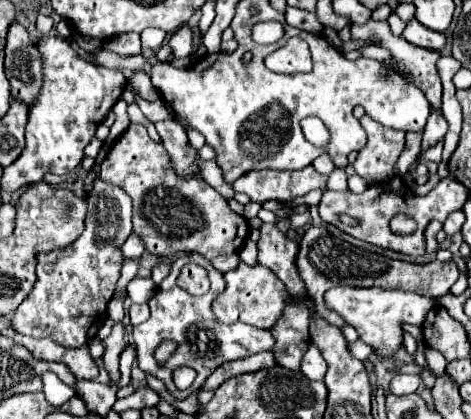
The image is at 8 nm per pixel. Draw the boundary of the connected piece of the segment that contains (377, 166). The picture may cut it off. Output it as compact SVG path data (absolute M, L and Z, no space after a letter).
M367 114L361 118L361 126L365 128L369 142L353 164L355 172L369 184L387 182L395 176L393 168L405 146L405 132L381 126Z

